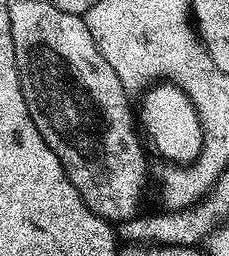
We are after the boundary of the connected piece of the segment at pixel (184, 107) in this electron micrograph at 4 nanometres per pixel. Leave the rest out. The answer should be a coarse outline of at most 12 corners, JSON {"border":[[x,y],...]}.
{"border":[[171,81],[148,87],[137,119],[150,150],[194,163],[203,122]]}

